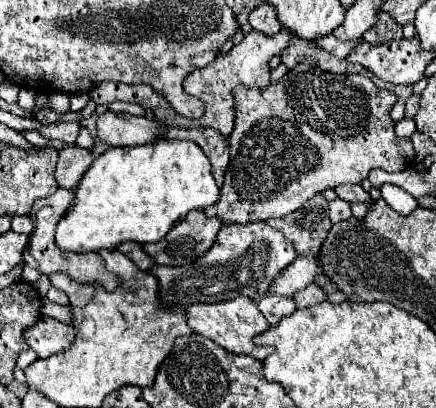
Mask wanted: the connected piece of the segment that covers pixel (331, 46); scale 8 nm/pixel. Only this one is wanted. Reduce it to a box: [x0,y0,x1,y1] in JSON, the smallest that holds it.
[317,35,363,59]

